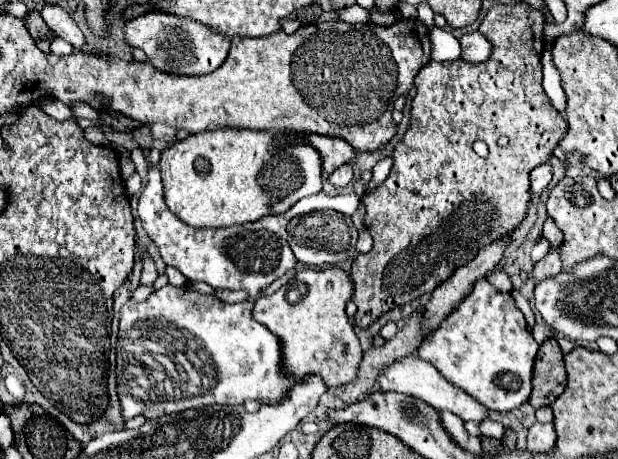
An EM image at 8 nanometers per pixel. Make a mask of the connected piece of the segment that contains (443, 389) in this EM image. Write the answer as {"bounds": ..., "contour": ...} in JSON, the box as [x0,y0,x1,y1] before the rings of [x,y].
{"bounds":[376,354,486,422],"contour":[[[410,354],[410,356],[404,356],[396,362],[392,362],[390,366],[384,368],[384,372],[376,378],[378,384],[380,384],[380,390],[382,392],[388,392],[388,390],[394,390],[394,392],[402,392],[402,394],[410,394],[410,396],[416,396],[420,400],[424,400],[426,404],[432,404],[436,410],[450,410],[454,412],[456,416],[460,416],[464,422],[468,420],[476,420],[476,422],[482,422],[486,420],[486,408],[474,400],[472,396],[464,394],[462,388],[450,384],[430,362],[418,358],[416,354]]]}

